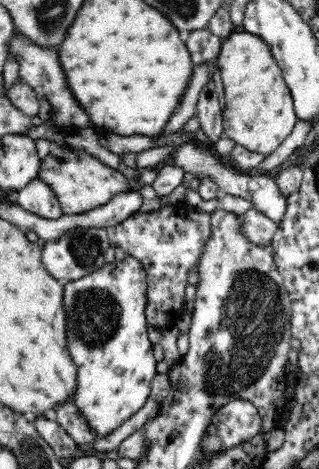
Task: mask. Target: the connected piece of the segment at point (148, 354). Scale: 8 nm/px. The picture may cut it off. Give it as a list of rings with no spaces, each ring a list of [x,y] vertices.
[[[124,256],[122,260],[115,260],[110,264],[101,266],[100,269],[85,274],[82,278],[64,282],[64,307],[68,316],[68,346],[72,356],[76,358],[76,364],[80,366],[80,386],[75,394],[74,404],[80,411],[82,416],[86,417],[86,421],[90,423],[92,429],[96,429],[100,436],[108,436],[120,427],[133,414],[136,414],[142,406],[144,406],[151,390],[150,384],[156,376],[156,358],[154,358],[154,345],[150,336],[148,336],[147,306],[148,306],[148,271],[138,258],[134,256]]]

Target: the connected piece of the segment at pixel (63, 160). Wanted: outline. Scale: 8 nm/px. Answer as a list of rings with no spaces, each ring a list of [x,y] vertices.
[[[67,145],[51,148],[48,156],[41,160],[38,177],[42,177],[52,187],[60,201],[63,214],[68,216],[90,212],[94,207],[102,206],[112,200],[116,194],[132,191],[132,180],[123,178],[120,172],[109,167],[106,163],[100,161],[99,158],[94,157],[94,155],[84,150],[76,150]]]

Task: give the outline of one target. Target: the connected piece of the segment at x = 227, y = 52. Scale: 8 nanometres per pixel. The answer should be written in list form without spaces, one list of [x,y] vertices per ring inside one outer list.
[[[238,29],[230,37],[223,38],[221,52],[213,65],[213,68],[219,69],[224,85],[226,108],[223,110],[223,134],[250,151],[270,155],[284,142],[299,121],[292,91],[284,80],[278,61],[273,57],[271,47],[259,35]]]

